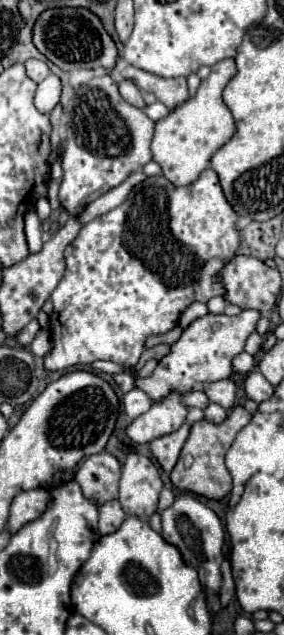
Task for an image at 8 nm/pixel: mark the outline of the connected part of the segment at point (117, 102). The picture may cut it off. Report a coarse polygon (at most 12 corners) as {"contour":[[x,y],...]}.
{"contour":[[110,75],[78,89],[60,205],[78,215],[152,161],[154,121]]}

